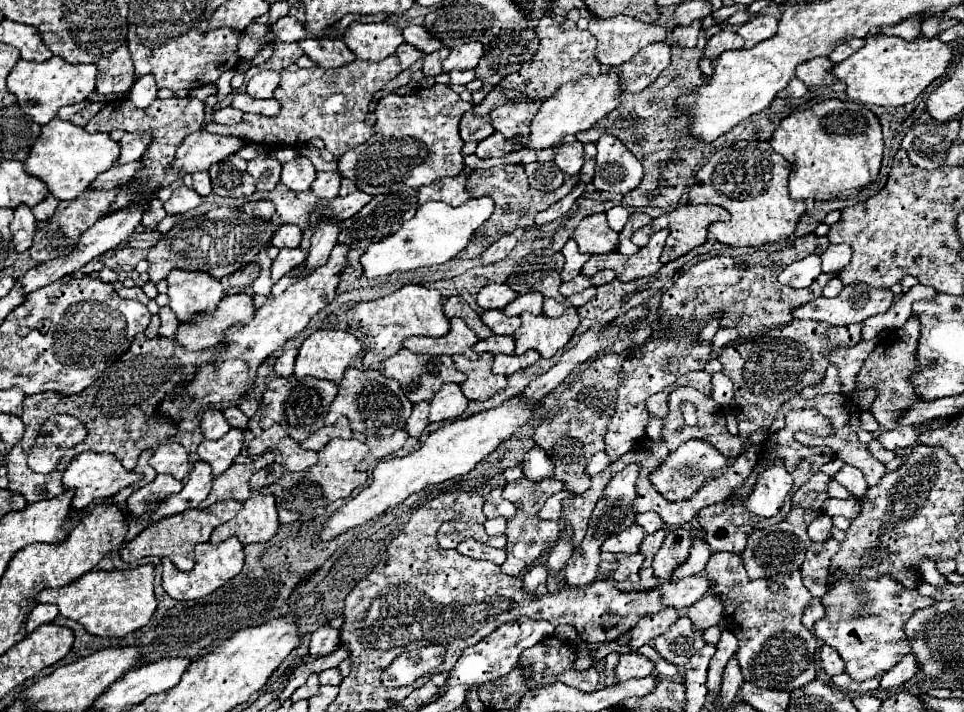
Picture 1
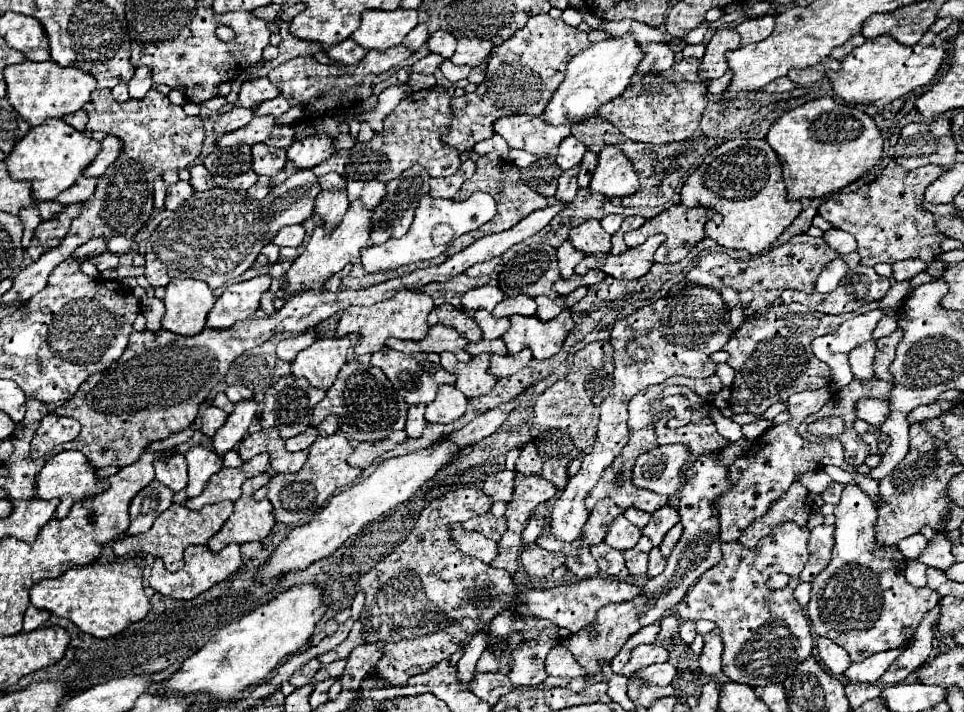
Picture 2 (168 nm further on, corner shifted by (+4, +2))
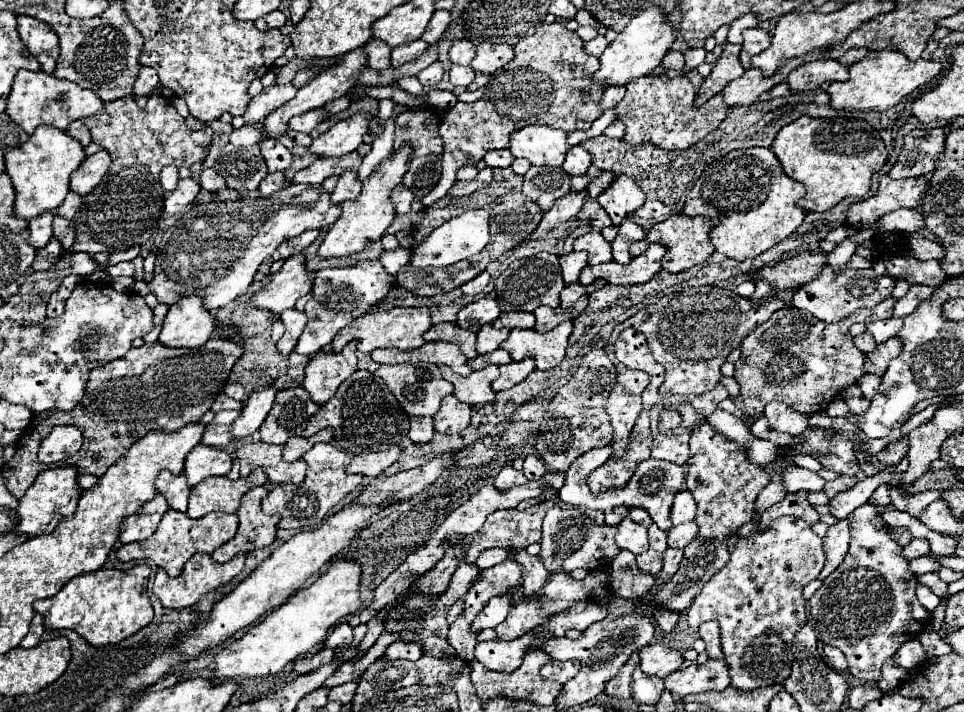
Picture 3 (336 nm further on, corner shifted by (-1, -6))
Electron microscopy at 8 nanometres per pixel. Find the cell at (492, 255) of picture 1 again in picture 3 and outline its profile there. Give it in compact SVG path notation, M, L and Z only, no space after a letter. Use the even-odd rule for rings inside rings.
M482 271L478 277L474 277L472 281L468 281L468 283L464 283L460 289L466 293L466 295L478 295L478 293L482 293L484 291L484 287L488 285L488 281L490 281L490 273L488 271Z

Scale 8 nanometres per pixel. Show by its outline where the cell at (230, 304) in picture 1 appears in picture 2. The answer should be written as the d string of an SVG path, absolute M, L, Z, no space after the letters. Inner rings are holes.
M267 273L229 285L223 295L217 299L213 311L209 313L207 327L209 329L227 329L241 319L249 319L257 313L261 305L261 295L269 289L271 279Z

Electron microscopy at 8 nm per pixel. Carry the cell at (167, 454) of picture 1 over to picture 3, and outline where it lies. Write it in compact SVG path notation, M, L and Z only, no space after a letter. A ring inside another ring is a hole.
M162 471L156 479L156 489L158 493L162 493L170 505L170 509L178 509L178 511L186 511L188 507L188 495L190 495L190 487L186 483L186 475L172 475L170 471Z

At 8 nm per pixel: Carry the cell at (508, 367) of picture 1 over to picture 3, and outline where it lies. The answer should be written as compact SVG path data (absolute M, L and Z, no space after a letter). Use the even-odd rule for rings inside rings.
M524 359L524 361L518 361L518 363L500 365L500 377L496 381L492 381L492 389L504 391L504 389L514 387L522 379L526 379L534 371L534 367L536 367L534 359Z

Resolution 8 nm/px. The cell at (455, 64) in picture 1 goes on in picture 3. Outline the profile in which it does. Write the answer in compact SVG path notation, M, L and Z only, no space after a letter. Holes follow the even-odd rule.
M480 43L476 47L476 57L472 59L470 67L474 71L480 71L480 73L494 73L496 69L500 69L502 65L506 65L510 59L512 59L512 47L506 45L506 43Z

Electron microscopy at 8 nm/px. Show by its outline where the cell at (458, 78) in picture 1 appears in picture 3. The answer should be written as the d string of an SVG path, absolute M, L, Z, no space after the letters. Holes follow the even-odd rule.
M452 65L450 69L450 83L456 85L464 85L468 87L474 81L474 71L470 67L462 67L462 65Z

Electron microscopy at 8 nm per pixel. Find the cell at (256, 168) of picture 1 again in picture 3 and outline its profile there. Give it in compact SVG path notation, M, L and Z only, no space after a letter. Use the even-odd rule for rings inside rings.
M264 139L260 143L260 151L262 151L262 157L268 165L268 171L270 173L276 173L276 171L286 171L292 163L292 153L276 139Z

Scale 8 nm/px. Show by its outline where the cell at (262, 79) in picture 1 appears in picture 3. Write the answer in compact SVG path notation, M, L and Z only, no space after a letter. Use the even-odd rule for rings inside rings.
M272 85L272 87L266 87L260 95L252 97L252 101L248 103L246 113L244 113L244 121L246 123L262 123L268 113L276 111L278 107L282 107L284 103L294 99L294 95L296 95L294 85Z

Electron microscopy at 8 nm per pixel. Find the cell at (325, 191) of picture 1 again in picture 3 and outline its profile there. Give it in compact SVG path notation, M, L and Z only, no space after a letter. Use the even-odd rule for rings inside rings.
M292 183L270 197L242 197L234 201L210 199L204 203L196 201L176 219L172 227L164 231L156 251L156 271L148 287L158 297L158 301L166 305L176 303L180 297L196 293L204 299L204 307L208 311L224 307L246 293L260 263L270 257L282 241L292 239L306 229L328 227L330 223L334 223L334 219L338 219L338 211L340 205L330 203L330 193L326 193L320 185L310 183Z

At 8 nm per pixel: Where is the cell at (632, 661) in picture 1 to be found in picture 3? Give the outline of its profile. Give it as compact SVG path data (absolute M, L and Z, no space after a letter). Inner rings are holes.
M650 645L640 651L640 667L646 675L666 677L668 673L682 667L682 655L664 645Z

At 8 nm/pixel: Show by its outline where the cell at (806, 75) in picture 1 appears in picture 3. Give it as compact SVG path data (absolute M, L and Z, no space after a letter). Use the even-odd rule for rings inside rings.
M828 59L828 61L804 63L802 67L794 69L786 81L792 91L814 91L828 79L846 81L846 77L848 77L848 69L840 61Z

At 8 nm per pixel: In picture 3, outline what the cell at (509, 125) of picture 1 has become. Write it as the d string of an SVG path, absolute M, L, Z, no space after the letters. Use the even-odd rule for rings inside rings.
M526 125L510 135L510 151L514 157L524 157L534 165L560 167L570 149L566 143L568 133L550 129L546 125Z

